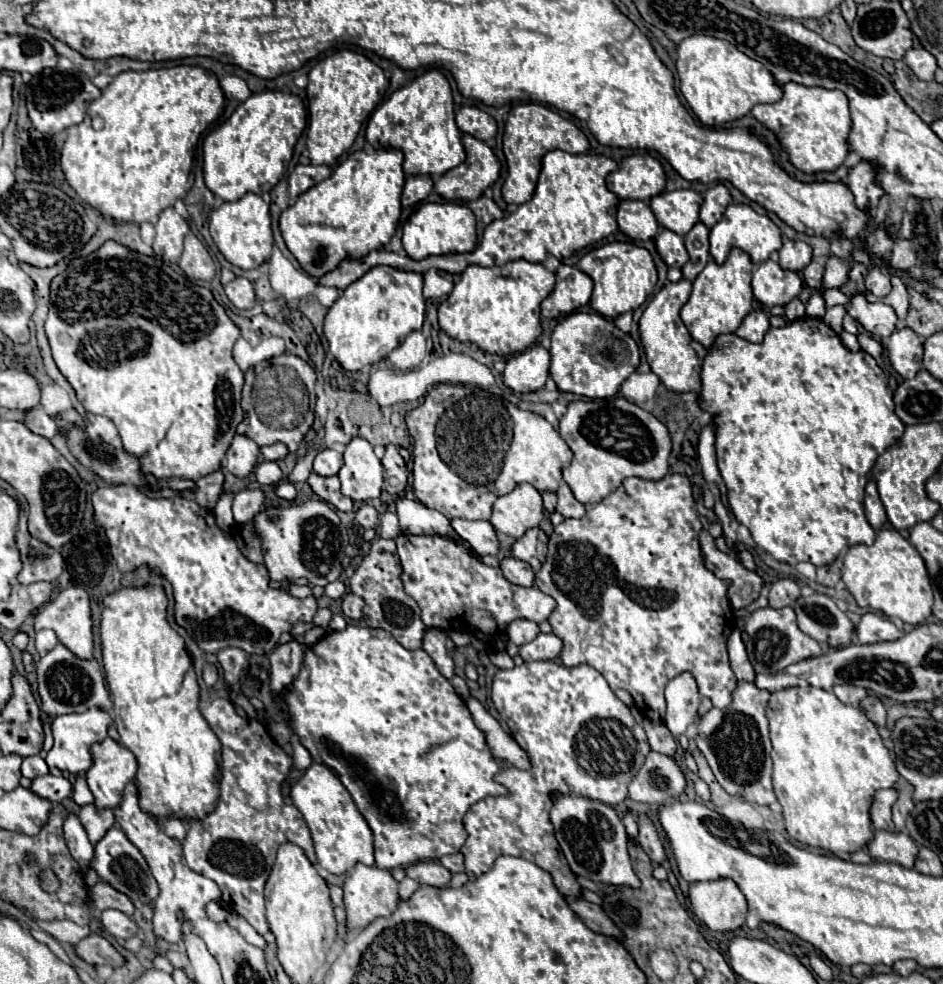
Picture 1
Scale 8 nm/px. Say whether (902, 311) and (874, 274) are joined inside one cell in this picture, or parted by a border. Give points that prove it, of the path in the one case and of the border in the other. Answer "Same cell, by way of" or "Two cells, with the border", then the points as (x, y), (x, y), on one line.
Two cells, with the border (867, 293), (872, 294), (877, 298), (882, 298), (886, 297), (886, 295), (889, 295), (890, 291), (892, 291), (890, 271)

